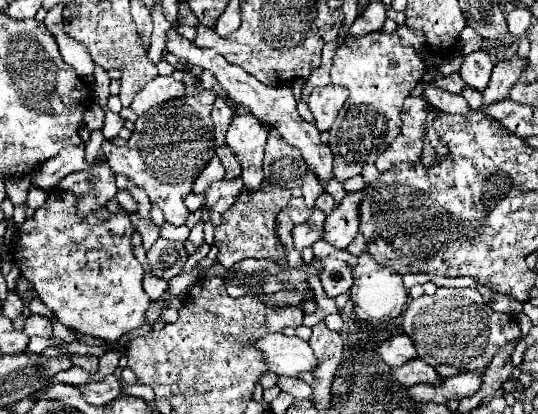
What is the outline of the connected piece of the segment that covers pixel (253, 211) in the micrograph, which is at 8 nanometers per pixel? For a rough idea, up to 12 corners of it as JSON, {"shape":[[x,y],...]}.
{"shape":[[262,182],[222,214],[214,246],[242,258],[286,262],[276,216],[290,190]]}

